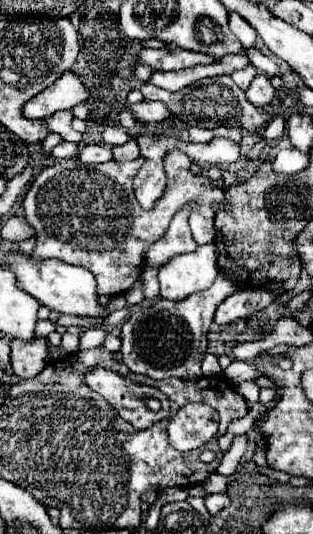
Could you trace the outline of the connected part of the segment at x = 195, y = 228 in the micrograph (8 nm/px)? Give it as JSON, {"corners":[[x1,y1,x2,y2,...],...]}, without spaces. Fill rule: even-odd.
{"corners":[[168,153,164,167,168,185,154,209,142,209,136,201,132,181,142,167,144,159,118,163,108,161,100,165,84,165,78,159,60,161,44,169,22,201,26,221,36,229,36,249,32,257,60,259,70,265,80,265,96,277,98,295,126,293,142,275,142,261,146,247,158,241,174,213,190,203,198,201,200,211,192,213,190,229,198,245,214,241,214,203,224,201,224,189,216,187,208,177,194,175,190,161,184,153]]}

